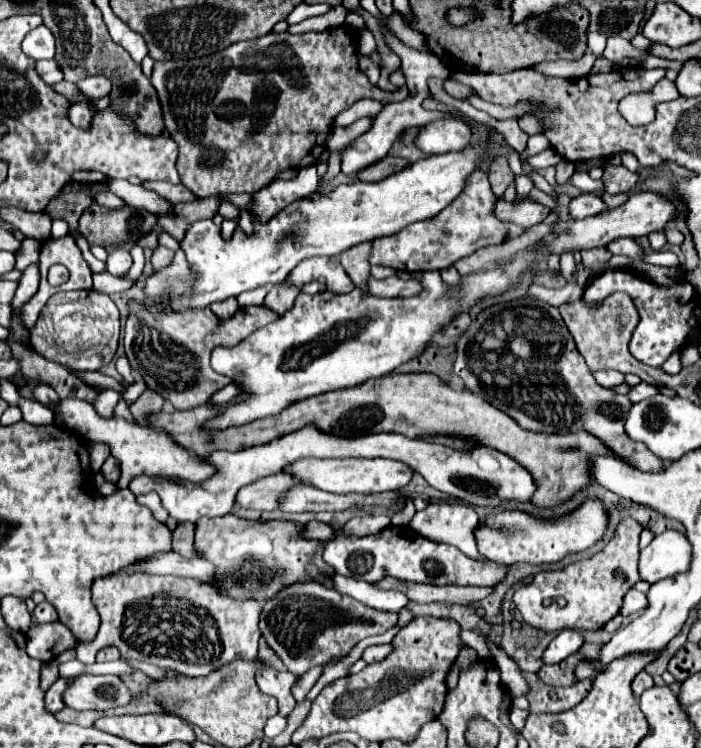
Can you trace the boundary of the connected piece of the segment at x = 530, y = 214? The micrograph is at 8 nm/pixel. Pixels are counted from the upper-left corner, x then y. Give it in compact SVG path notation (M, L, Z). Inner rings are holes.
M498 197L496 201L496 215L500 217L500 221L520 225L522 229L530 229L542 223L548 217L548 213L550 213L550 207L530 199L518 199L514 203L508 203L504 197Z

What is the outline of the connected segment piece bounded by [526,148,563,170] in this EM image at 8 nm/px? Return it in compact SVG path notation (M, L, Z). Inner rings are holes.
M549 148L537 155L534 155L526 160L534 170L547 168L549 166L556 166L560 161L563 160L561 155L558 155L554 149Z

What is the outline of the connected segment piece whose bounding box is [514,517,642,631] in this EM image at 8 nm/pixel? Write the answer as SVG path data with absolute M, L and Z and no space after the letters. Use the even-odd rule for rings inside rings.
M626 517L618 525L612 541L594 557L578 561L560 571L538 573L532 579L532 585L520 587L514 593L514 603L518 611L522 613L522 619L544 631L560 631L560 629L598 631L602 629L614 615L620 613L622 599L628 593L628 589L636 581L640 581L640 575L638 575L640 533L642 533L642 527L632 517ZM584 585L588 585L586 591L584 591ZM546 597L564 597L568 605L564 609L556 609L554 617L546 617L546 607L542 607L542 601Z

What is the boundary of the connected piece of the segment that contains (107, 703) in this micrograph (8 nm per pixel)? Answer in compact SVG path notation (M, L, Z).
M82 675L64 693L64 703L76 711L108 711L128 705L132 693L116 675Z

